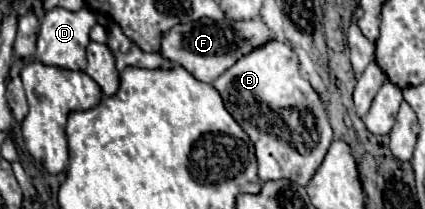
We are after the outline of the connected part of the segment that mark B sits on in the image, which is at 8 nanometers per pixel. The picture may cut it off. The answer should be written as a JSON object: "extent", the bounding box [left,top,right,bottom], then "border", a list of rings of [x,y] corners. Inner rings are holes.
{"extent":[213,40,333,186],"border":[[[269,40],[263,46],[253,48],[249,54],[239,58],[229,70],[225,70],[213,84],[225,108],[235,116],[235,120],[245,128],[255,144],[255,154],[259,160],[259,178],[269,180],[291,180],[295,184],[307,186],[317,168],[321,166],[331,142],[333,128],[327,118],[327,110],[307,78],[299,72],[299,58],[291,44]],[[285,110],[297,110],[301,114],[301,144],[291,144],[281,140],[277,134],[285,126]]]}

